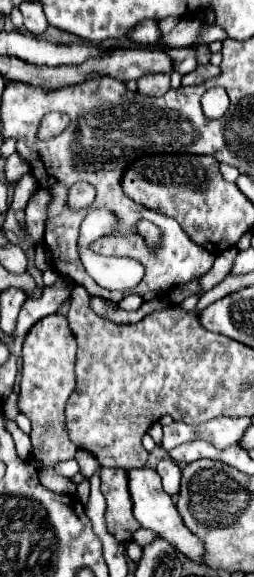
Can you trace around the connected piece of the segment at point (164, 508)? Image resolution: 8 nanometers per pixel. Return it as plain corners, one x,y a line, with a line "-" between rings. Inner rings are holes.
143,467
143,469
129,469
127,471
127,479
129,479
129,493
131,493
131,501
133,501
133,515
135,519
141,523
141,527
151,529
153,533
161,535
163,539
171,541
181,553
185,553
189,559
201,561
203,555
203,543
183,525
181,515
177,513
177,507
173,505
173,499
163,491
161,487
161,477
155,469
151,467

